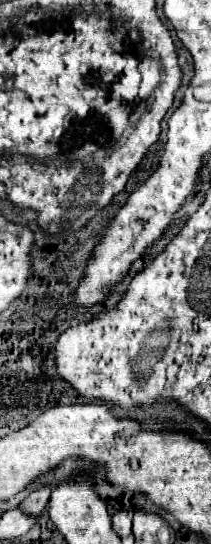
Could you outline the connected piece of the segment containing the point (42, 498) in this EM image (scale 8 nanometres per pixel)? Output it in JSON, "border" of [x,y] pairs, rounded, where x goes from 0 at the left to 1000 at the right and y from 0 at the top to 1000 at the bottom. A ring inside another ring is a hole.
{"border":[[[218,890],[218,893],[190,893],[190,897],[171,897],[161,904],[142,904],[133,912],[123,912],[123,919],[104,923],[104,938],[123,938],[133,945],[190,945],[209,934],[218,934],[218,926],[227,926],[227,919],[237,919],[237,904],[246,904],[246,893],[237,890]]]}

